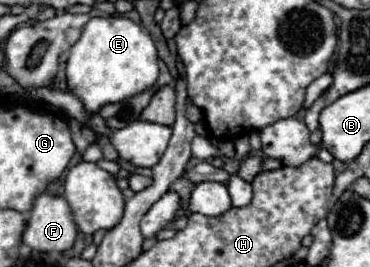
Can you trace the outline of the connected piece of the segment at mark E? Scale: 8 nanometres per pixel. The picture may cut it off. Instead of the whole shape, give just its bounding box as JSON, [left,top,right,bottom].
[66,16,158,112]

